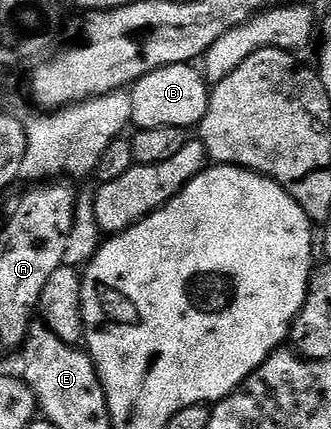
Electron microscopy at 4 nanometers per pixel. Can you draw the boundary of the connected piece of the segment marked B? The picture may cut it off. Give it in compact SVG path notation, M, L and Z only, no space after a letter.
M195 65L163 66L151 70L133 82L130 87L132 95L132 122L139 129L162 128L163 126L199 127L202 116L206 116L209 83Z

